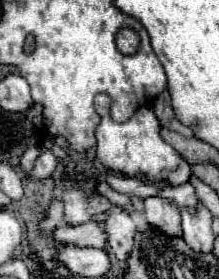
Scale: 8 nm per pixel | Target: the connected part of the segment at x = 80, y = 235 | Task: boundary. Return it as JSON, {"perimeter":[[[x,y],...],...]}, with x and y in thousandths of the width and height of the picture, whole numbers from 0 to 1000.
{"perimeter":[[[461,799],[352,806],[352,814],[269,814],[251,821],[242,849],[279,871],[324,871],[352,885],[489,885],[489,828]]]}

